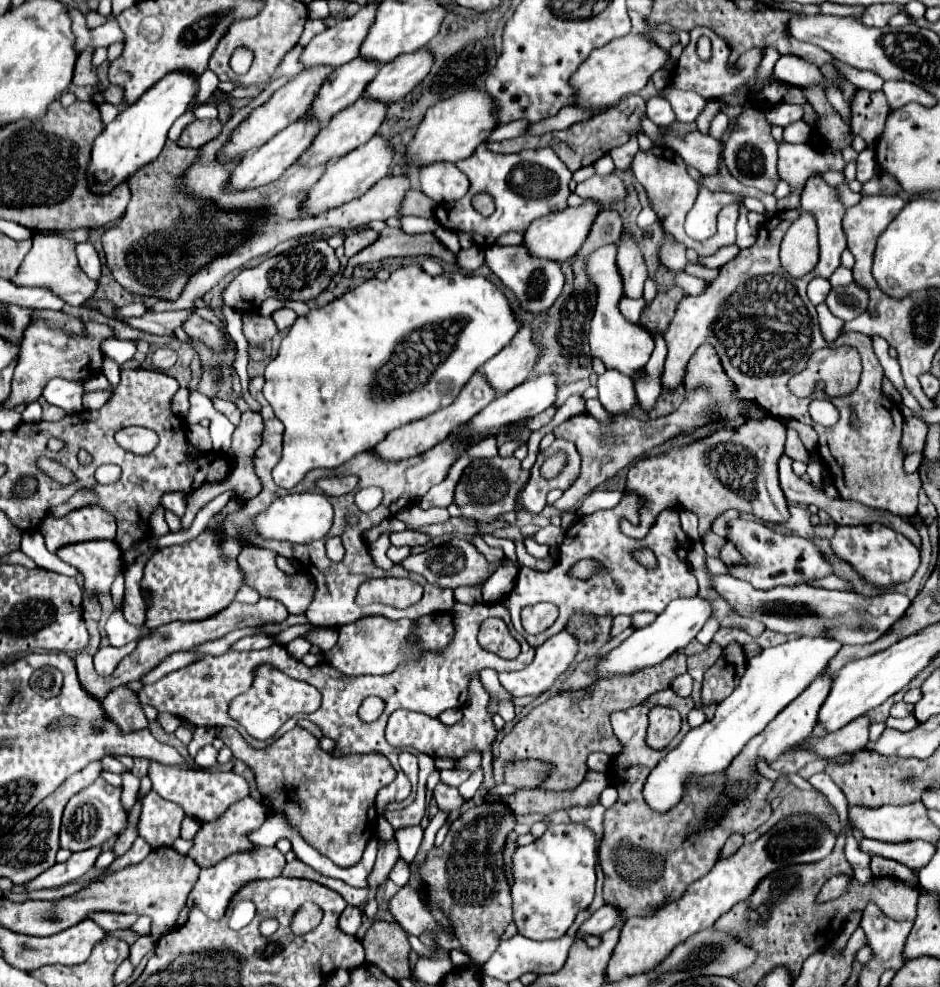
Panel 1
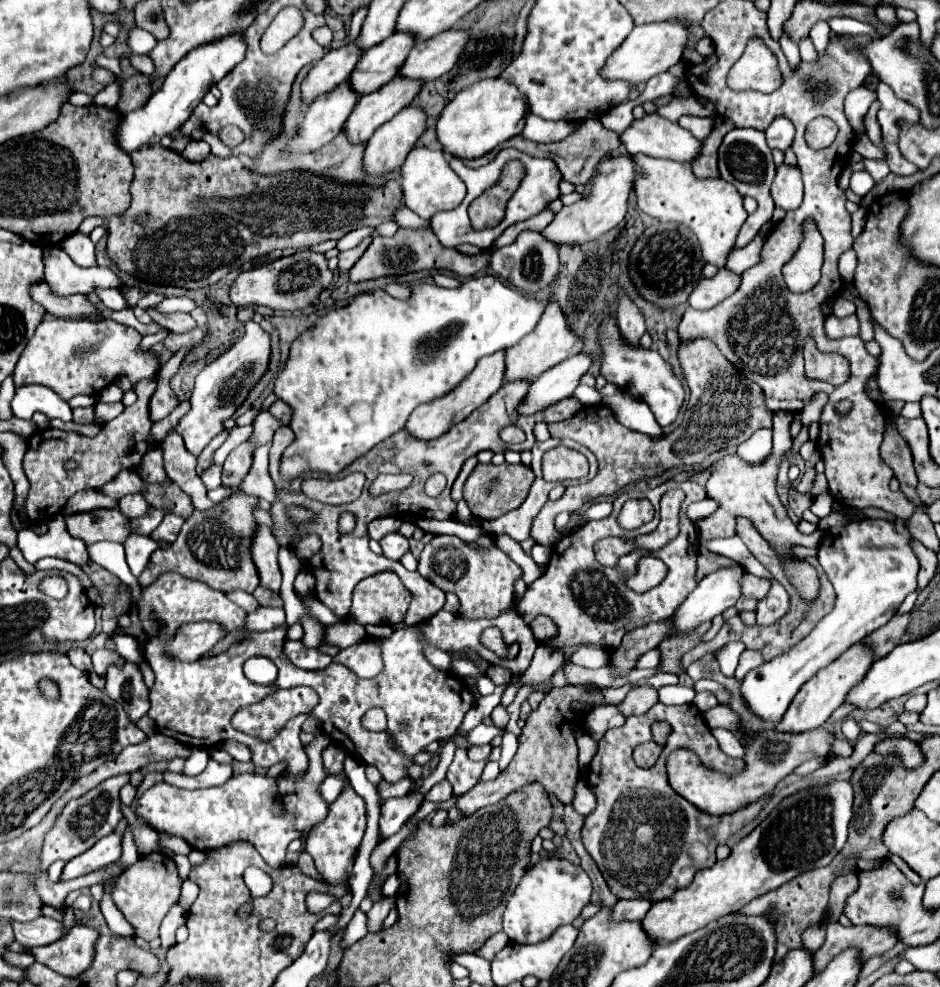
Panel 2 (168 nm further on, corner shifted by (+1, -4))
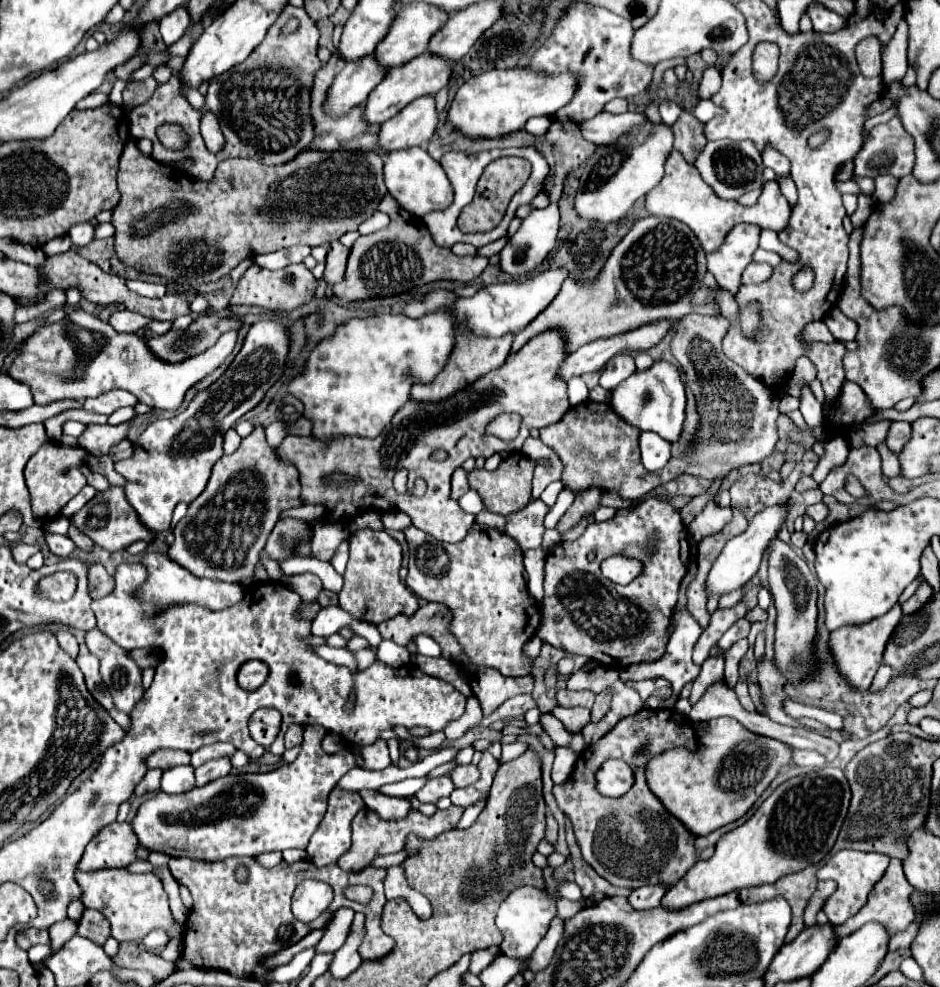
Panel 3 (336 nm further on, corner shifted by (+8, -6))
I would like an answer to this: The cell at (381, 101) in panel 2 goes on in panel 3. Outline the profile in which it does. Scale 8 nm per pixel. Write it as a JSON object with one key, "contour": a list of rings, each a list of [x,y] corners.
{"contour":[[[421,54],[421,56],[409,60],[407,64],[399,66],[399,68],[391,68],[385,74],[383,82],[379,82],[379,86],[375,86],[375,90],[371,90],[371,94],[367,98],[367,104],[363,108],[363,122],[367,122],[367,124],[383,124],[385,120],[399,114],[409,102],[417,100],[419,96],[439,92],[449,82],[451,68],[453,68],[453,64],[449,64],[443,58],[437,58],[433,54]]]}

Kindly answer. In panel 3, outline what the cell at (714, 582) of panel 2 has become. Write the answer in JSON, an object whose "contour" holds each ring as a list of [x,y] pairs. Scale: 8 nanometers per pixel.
{"contour":[[[781,504],[781,506],[771,506],[771,508],[765,508],[761,510],[747,526],[747,530],[735,538],[731,538],[723,552],[719,554],[719,558],[715,560],[709,576],[707,576],[707,582],[705,582],[705,590],[707,590],[707,598],[711,598],[713,594],[717,596],[723,596],[723,594],[729,594],[733,590],[739,590],[743,588],[753,576],[755,572],[759,570],[759,562],[761,562],[761,556],[763,552],[767,550],[769,542],[779,534],[779,528],[781,524],[785,522],[785,516],[787,516],[787,510],[789,510],[789,504]]]}

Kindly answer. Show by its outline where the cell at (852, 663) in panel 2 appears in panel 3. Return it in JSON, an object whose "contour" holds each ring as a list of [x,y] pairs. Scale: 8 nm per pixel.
{"contour":[[[897,604],[883,618],[875,618],[875,620],[867,622],[867,626],[839,628],[829,636],[829,652],[835,658],[835,664],[837,664],[835,668],[851,688],[867,690],[871,686],[871,680],[873,680],[877,668],[881,666],[881,656],[883,656],[887,638],[895,630],[899,618],[901,618],[901,606]]]}

